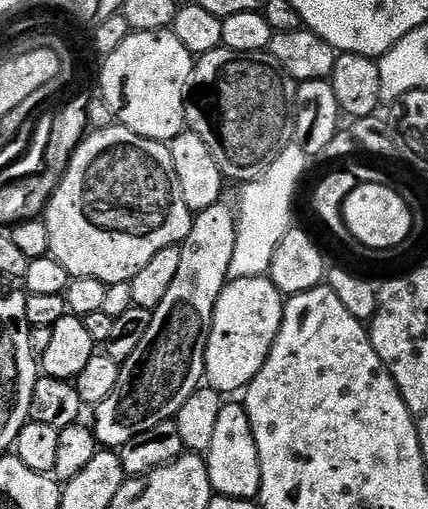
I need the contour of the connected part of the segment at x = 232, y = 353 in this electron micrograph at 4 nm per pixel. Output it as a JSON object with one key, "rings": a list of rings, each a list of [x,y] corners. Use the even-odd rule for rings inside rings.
{"rings":[[[266,275],[230,279],[227,282],[208,321],[204,350],[200,355],[200,363],[202,359],[206,366],[205,382],[213,391],[241,392],[256,377],[256,373],[260,373],[278,336],[283,306],[282,292],[276,289],[276,285]]]}

